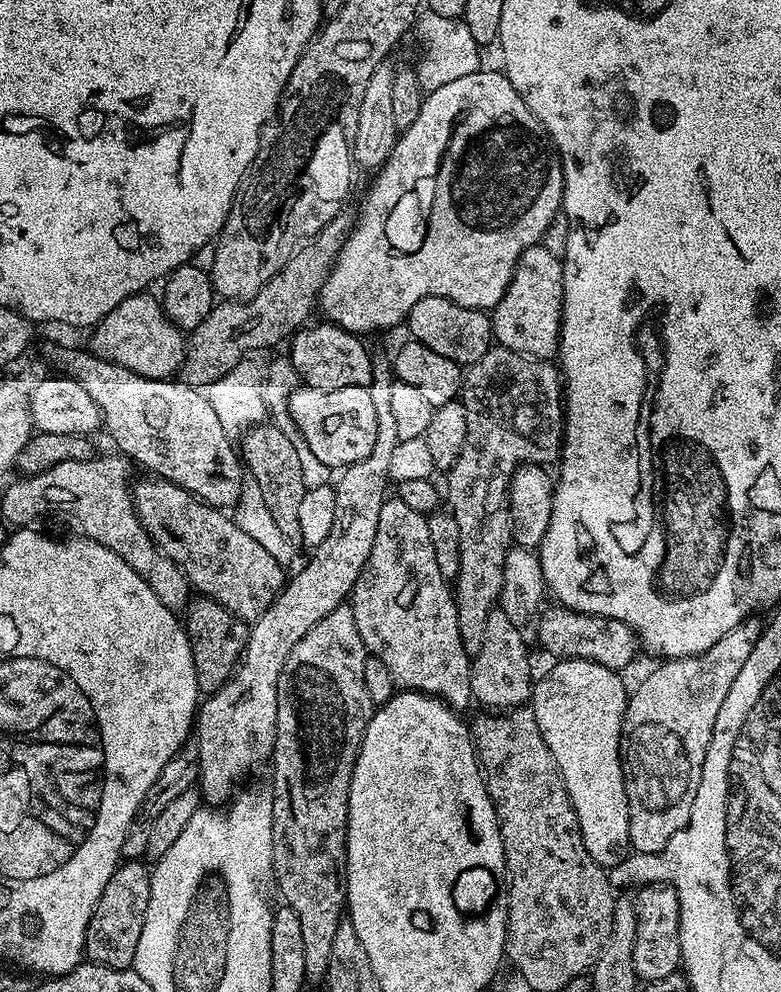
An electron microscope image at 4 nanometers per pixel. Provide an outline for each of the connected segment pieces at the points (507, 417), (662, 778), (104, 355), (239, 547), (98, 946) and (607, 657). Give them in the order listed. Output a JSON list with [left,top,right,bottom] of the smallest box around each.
[[446,346,564,658],[620,618,762,854],[90,291,186,380],[131,478,286,622],[84,859,151,968],[536,606,641,672]]

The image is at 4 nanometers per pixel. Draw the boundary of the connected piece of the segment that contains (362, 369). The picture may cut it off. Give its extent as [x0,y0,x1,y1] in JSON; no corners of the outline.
[290,323,374,390]

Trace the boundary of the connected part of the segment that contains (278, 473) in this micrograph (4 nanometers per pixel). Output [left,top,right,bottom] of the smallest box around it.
[242,424,308,543]

